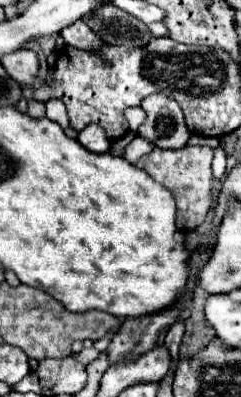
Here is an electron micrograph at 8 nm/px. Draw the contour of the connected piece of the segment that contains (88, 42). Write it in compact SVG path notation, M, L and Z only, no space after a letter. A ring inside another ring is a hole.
M81 19L61 29L59 35L65 39L67 45L73 45L77 49L99 49L99 45L103 43L99 37L95 37L95 33L91 33L91 29Z

